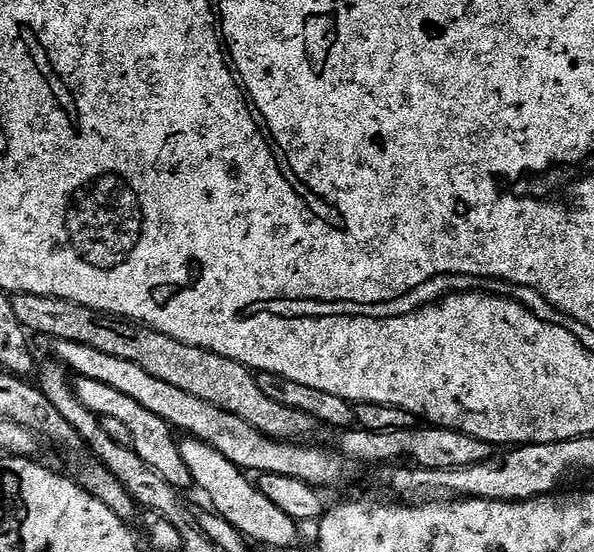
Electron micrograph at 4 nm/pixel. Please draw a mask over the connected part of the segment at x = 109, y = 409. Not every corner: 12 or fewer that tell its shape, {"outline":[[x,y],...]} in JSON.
{"outline":[[79,377],[95,416],[118,418],[130,447],[177,490],[193,487],[180,440],[134,398]]}

